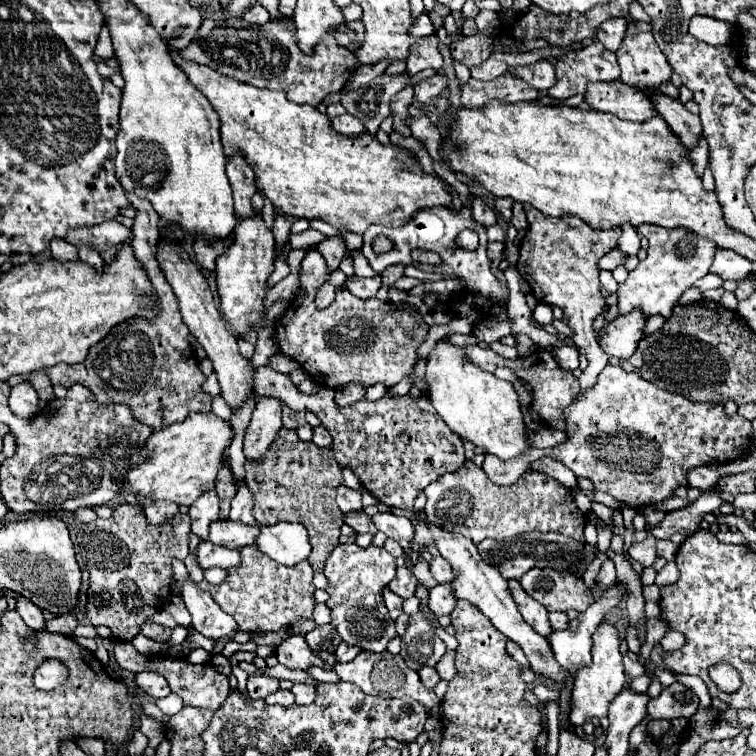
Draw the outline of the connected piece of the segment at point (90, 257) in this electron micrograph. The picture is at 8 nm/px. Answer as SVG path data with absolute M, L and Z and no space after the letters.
M79 246L78 255L84 264L92 266L96 272L100 272L100 274L104 272L104 260L102 260L102 256L100 256L96 250L90 250L90 248L86 246Z

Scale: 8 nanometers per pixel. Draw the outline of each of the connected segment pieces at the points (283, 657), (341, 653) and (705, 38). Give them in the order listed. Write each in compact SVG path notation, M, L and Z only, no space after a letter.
M292 634L292 636L288 636L288 638L276 648L276 658L278 658L280 664L284 664L286 668L292 668L292 670L306 670L306 668L312 666L312 664L330 670L332 664L336 662L332 654L312 650L302 634Z
M340 644L340 646L336 648L334 656L336 656L338 662L350 662L358 652L360 652L360 648L350 648L348 644Z
M692 16L690 20L690 34L706 44L728 45L734 28L730 24L708 18L708 16Z

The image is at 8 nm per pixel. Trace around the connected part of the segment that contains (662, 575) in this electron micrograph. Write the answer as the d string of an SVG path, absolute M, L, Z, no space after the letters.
M668 562L658 574L656 574L656 586L666 586L666 584L674 584L674 580L678 578L678 568L674 562Z

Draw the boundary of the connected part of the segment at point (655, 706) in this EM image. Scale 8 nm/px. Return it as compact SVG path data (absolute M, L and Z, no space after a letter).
M670 684L662 690L658 698L652 698L648 704L648 718L642 724L648 724L656 718L690 718L698 710L698 696L684 684Z

